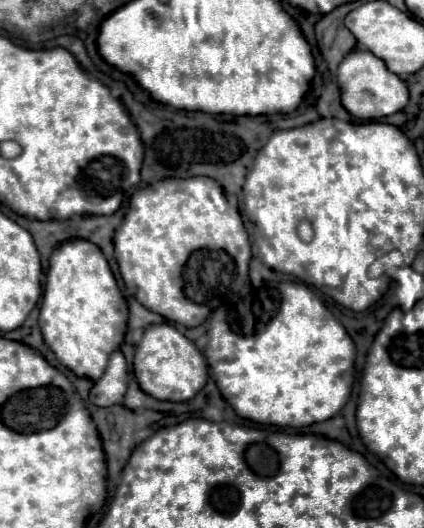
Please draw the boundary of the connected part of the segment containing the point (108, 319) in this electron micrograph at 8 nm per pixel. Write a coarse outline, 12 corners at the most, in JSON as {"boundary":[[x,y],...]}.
{"boundary":[[95,243],[53,251],[39,325],[93,381],[123,343],[127,303]]}

